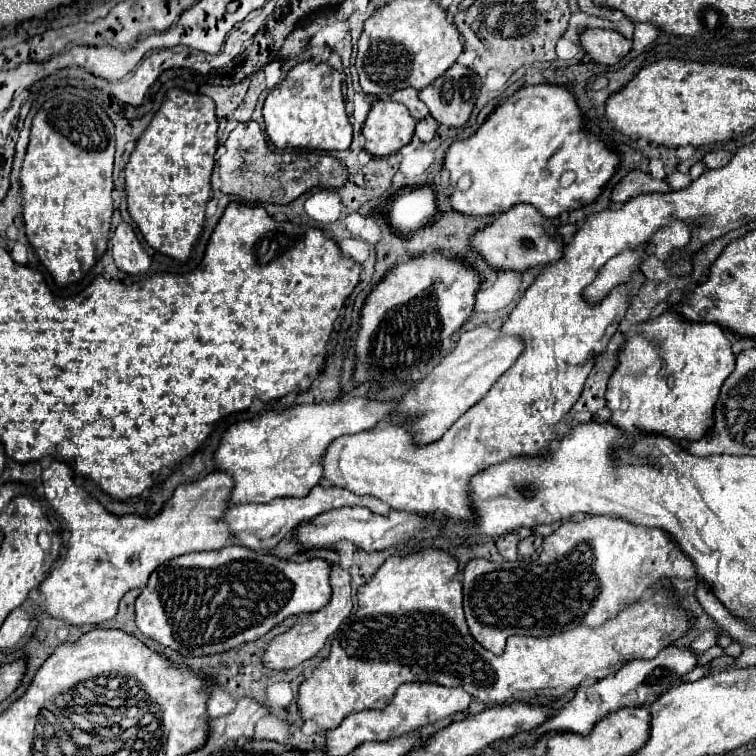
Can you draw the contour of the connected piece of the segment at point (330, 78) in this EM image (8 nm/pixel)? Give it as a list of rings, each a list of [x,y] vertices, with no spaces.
[[[298,62],[282,80],[278,88],[274,88],[262,108],[266,134],[272,140],[272,144],[280,150],[286,148],[310,148],[310,150],[346,150],[352,142],[352,124],[348,120],[348,114],[344,110],[344,98],[342,98],[342,76],[328,66],[326,62]]]

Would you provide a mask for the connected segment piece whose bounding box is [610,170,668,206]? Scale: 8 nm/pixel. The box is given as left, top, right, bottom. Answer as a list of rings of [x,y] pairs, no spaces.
[[[634,170],[616,184],[616,188],[610,194],[610,202],[618,206],[618,204],[624,204],[632,196],[646,194],[646,192],[666,192],[666,190],[668,190],[668,184],[664,180],[654,180],[650,174]]]

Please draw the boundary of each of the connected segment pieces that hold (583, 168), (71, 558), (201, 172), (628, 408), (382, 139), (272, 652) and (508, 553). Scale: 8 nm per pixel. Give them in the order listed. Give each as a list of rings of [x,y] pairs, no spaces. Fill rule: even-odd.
[[[554,84],[520,88],[486,118],[486,122],[476,130],[476,134],[466,140],[452,142],[444,154],[444,168],[450,172],[450,186],[464,174],[470,174],[472,178],[468,190],[450,190],[452,210],[474,218],[502,214],[518,202],[534,206],[546,218],[556,218],[562,212],[570,212],[594,202],[602,186],[614,174],[616,166],[618,154],[610,152],[600,140],[582,130],[582,116],[574,96],[566,88]],[[544,168],[548,168],[548,176],[542,174]]]
[[[54,460],[42,472],[46,500],[64,524],[68,538],[64,554],[56,560],[54,570],[38,586],[40,610],[50,618],[68,624],[102,624],[118,612],[120,598],[132,588],[144,588],[148,576],[164,562],[190,552],[208,552],[230,544],[228,526],[224,526],[224,510],[232,478],[224,472],[212,472],[200,480],[180,484],[174,496],[154,516],[124,514],[114,516],[74,482],[72,468]]]
[[[172,88],[138,138],[124,168],[132,220],[154,250],[180,262],[188,260],[192,244],[204,224],[204,208],[210,200],[210,176],[218,148],[216,130],[214,102],[208,96]]]
[[[674,308],[664,314],[642,322],[640,332],[630,336],[618,352],[616,368],[608,380],[606,404],[612,410],[610,422],[628,430],[630,434],[654,432],[668,438],[692,440],[702,438],[712,428],[712,410],[724,380],[734,370],[734,352],[726,330],[714,322],[690,322],[680,316]]]
[[[386,100],[374,102],[362,126],[366,150],[372,156],[388,156],[406,146],[414,134],[416,120],[404,104]]]
[[[334,562],[336,570],[332,570],[332,600],[328,602],[328,606],[324,606],[324,610],[318,610],[316,614],[304,614],[298,618],[298,622],[282,636],[276,636],[274,642],[270,642],[270,646],[266,648],[266,654],[262,656],[262,662],[272,668],[272,670],[288,670],[288,668],[296,668],[302,662],[310,660],[312,656],[316,656],[326,640],[338,630],[338,626],[342,624],[344,618],[350,616],[352,610],[352,600],[350,600],[350,574],[348,570],[340,568]]]
[[[506,534],[506,536],[500,536],[496,540],[496,546],[500,550],[500,554],[506,558],[506,560],[516,560],[518,558],[518,544],[520,544],[520,538],[518,534]]]

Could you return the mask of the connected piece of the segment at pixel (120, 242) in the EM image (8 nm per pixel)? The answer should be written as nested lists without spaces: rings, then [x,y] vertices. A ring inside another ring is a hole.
[[[122,222],[114,230],[114,236],[110,240],[112,244],[112,254],[118,270],[126,274],[146,274],[150,268],[150,258],[144,252],[140,240],[136,238],[134,230]]]

